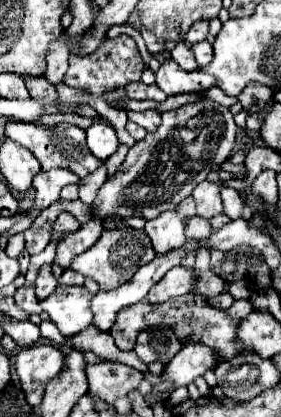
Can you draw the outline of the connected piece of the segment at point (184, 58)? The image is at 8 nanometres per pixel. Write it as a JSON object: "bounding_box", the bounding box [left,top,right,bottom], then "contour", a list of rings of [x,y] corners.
{"bounding_box":[171,43,197,71],"contour":[[[177,43],[177,47],[171,51],[171,59],[177,61],[177,65],[185,71],[195,71],[197,69],[193,53],[191,53],[189,47],[185,47],[185,43]]]}

